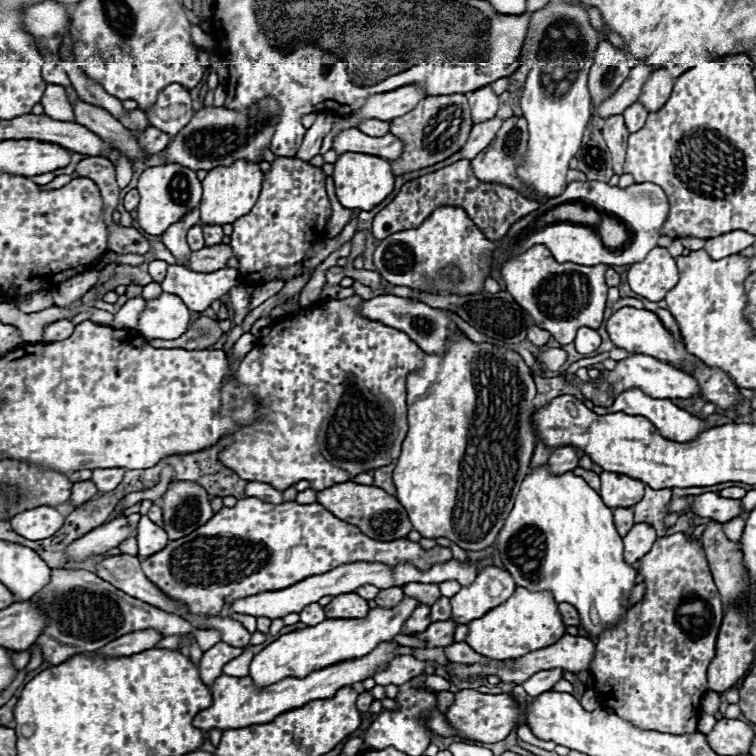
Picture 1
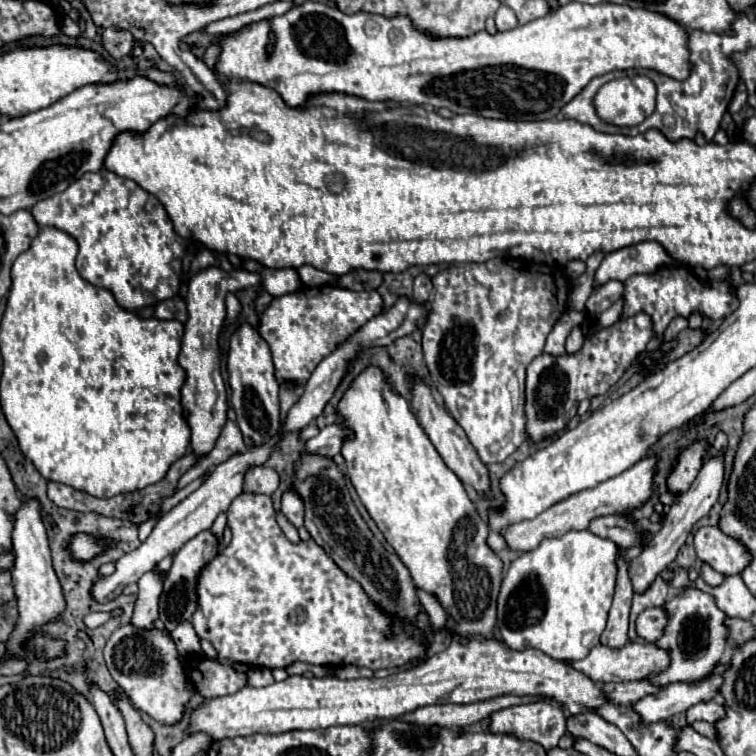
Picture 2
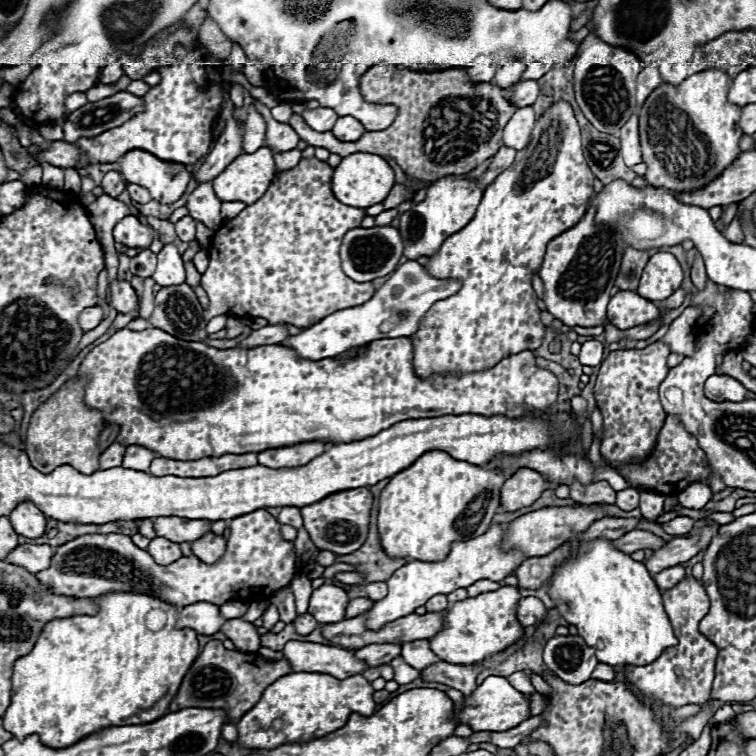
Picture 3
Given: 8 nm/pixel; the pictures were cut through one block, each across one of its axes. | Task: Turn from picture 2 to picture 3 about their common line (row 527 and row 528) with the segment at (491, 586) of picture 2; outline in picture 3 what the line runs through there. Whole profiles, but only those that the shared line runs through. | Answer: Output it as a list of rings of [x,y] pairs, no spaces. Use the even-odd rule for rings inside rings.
[[[432,450],[422,454],[412,466],[394,474],[380,494],[378,536],[382,536],[382,550],[394,558],[410,558],[422,562],[446,560],[454,540],[470,540],[490,528],[490,520],[500,508],[500,488],[504,482],[506,478],[498,470],[484,470],[474,464],[454,460],[446,452]]]

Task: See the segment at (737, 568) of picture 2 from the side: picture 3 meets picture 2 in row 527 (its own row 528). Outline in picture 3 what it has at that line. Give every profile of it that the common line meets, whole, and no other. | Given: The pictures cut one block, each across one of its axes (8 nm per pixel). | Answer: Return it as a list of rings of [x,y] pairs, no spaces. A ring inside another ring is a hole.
[[[702,528],[702,532],[688,536],[688,538],[672,538],[662,548],[654,550],[648,560],[644,560],[650,576],[656,576],[662,572],[662,568],[670,568],[674,564],[684,564],[690,558],[694,558],[700,550],[704,550],[712,536],[718,532],[718,528]]]

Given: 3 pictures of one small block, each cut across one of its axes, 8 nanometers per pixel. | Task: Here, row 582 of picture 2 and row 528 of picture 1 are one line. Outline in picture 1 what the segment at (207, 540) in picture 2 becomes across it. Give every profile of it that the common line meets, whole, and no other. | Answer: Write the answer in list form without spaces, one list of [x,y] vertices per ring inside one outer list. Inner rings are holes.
[[[188,480],[170,482],[164,496],[158,500],[158,506],[164,512],[162,526],[170,540],[188,536],[214,516],[206,490],[198,482]]]

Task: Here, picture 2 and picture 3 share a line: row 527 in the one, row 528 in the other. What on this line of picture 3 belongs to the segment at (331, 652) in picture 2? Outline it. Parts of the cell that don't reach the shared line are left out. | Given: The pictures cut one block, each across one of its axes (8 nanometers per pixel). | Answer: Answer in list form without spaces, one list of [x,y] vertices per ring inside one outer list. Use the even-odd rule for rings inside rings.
[[[256,510],[246,516],[238,516],[230,520],[230,536],[228,536],[228,548],[224,558],[220,558],[216,564],[208,566],[200,562],[196,556],[182,556],[174,564],[158,566],[154,558],[132,544],[130,536],[124,534],[86,534],[72,542],[66,542],[56,548],[54,560],[50,562],[50,568],[36,572],[36,580],[50,588],[52,592],[58,592],[60,596],[74,596],[74,598],[96,598],[106,592],[144,592],[150,596],[158,596],[164,602],[170,602],[174,606],[186,606],[196,604],[198,600],[210,602],[216,606],[222,606],[228,600],[266,600],[276,590],[290,584],[290,580],[298,574],[296,570],[296,554],[294,554],[294,542],[286,542],[280,536],[280,524],[276,518],[266,510]]]

